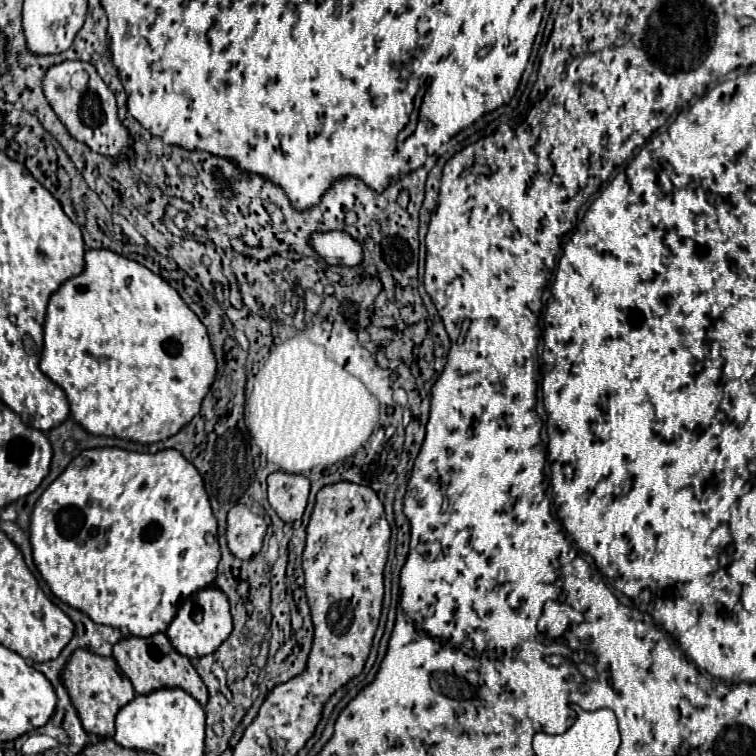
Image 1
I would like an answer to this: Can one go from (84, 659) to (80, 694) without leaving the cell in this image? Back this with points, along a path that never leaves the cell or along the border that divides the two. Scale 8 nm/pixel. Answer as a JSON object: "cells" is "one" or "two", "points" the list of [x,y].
{"cells":"one","points":[[84,677]]}

